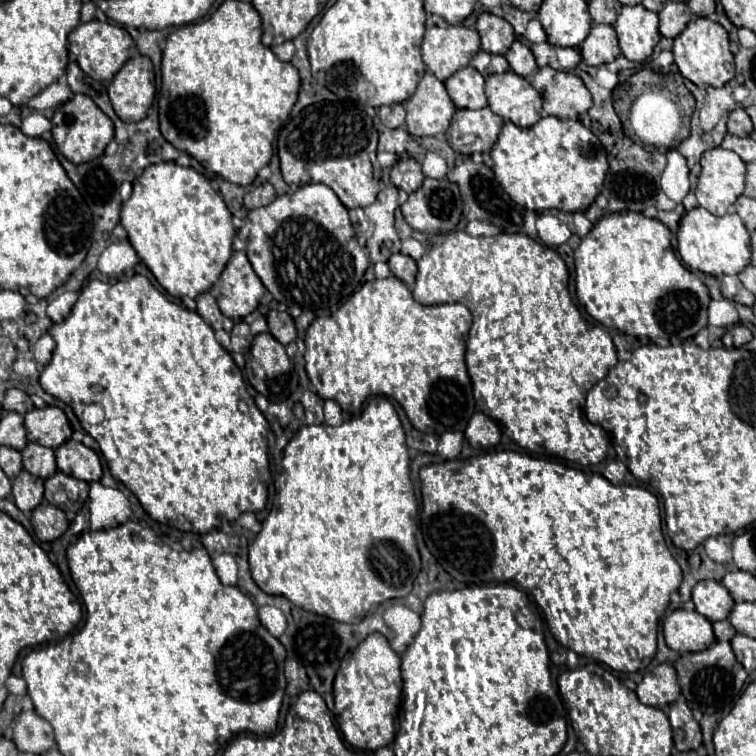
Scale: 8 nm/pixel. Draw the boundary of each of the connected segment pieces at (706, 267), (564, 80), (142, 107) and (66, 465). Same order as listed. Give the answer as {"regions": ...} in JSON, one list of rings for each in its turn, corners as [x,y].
{"regions":[[[[694,208],[684,214],[678,228],[678,252],[684,264],[712,276],[740,274],[750,264],[750,232],[738,214],[714,216],[704,208]]],[[[550,66],[534,74],[532,86],[542,94],[544,112],[562,120],[580,118],[592,108],[592,96],[584,82],[572,72],[560,72]]],[[[148,56],[130,58],[108,86],[108,96],[114,112],[124,122],[140,122],[146,118],[154,102],[154,66]]],[[[68,440],[56,450],[58,470],[70,474],[84,482],[96,482],[102,478],[102,464],[98,454],[92,448],[86,448],[82,442]]]]}

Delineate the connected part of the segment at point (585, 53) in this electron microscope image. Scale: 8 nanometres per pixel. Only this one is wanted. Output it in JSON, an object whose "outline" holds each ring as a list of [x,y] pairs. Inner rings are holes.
{"outline":[[[594,24],[588,38],[580,46],[580,54],[586,64],[602,66],[612,62],[620,54],[616,30],[610,24]]]}

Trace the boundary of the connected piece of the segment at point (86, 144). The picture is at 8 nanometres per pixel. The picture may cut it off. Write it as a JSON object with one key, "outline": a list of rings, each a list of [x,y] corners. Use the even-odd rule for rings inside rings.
{"outline":[[[76,94],[70,102],[64,102],[52,116],[52,136],[58,150],[74,164],[90,162],[102,156],[108,142],[114,138],[112,120],[94,104],[94,100],[86,94]]]}

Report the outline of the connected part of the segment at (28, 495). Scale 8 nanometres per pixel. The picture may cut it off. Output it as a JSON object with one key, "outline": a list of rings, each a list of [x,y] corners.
{"outline":[[[22,470],[12,482],[12,494],[14,494],[16,506],[22,512],[34,510],[44,498],[44,482],[42,478],[36,478],[30,472]]]}

